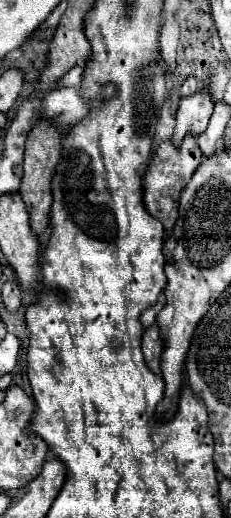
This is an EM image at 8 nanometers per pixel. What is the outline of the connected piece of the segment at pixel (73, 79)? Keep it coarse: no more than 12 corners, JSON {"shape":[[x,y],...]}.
{"shape":[[84,67],[70,69],[58,87],[78,87],[84,79]]}

